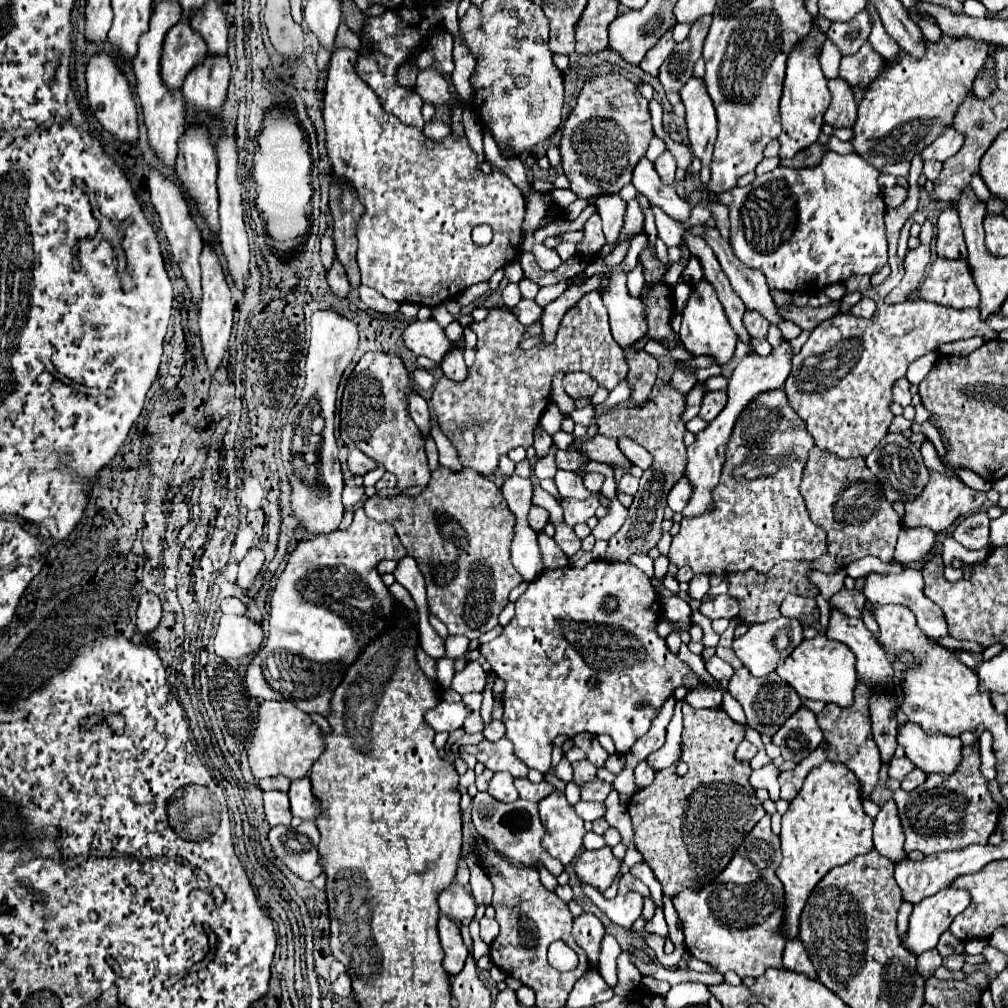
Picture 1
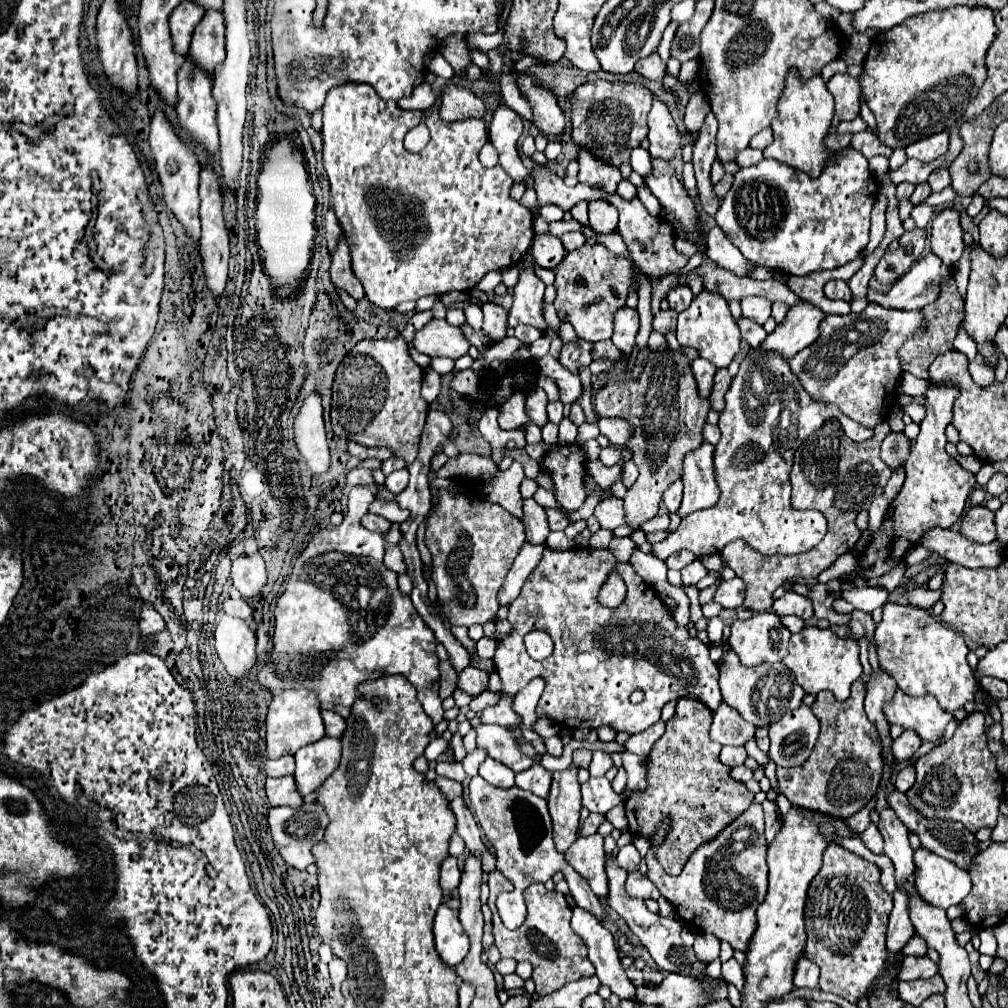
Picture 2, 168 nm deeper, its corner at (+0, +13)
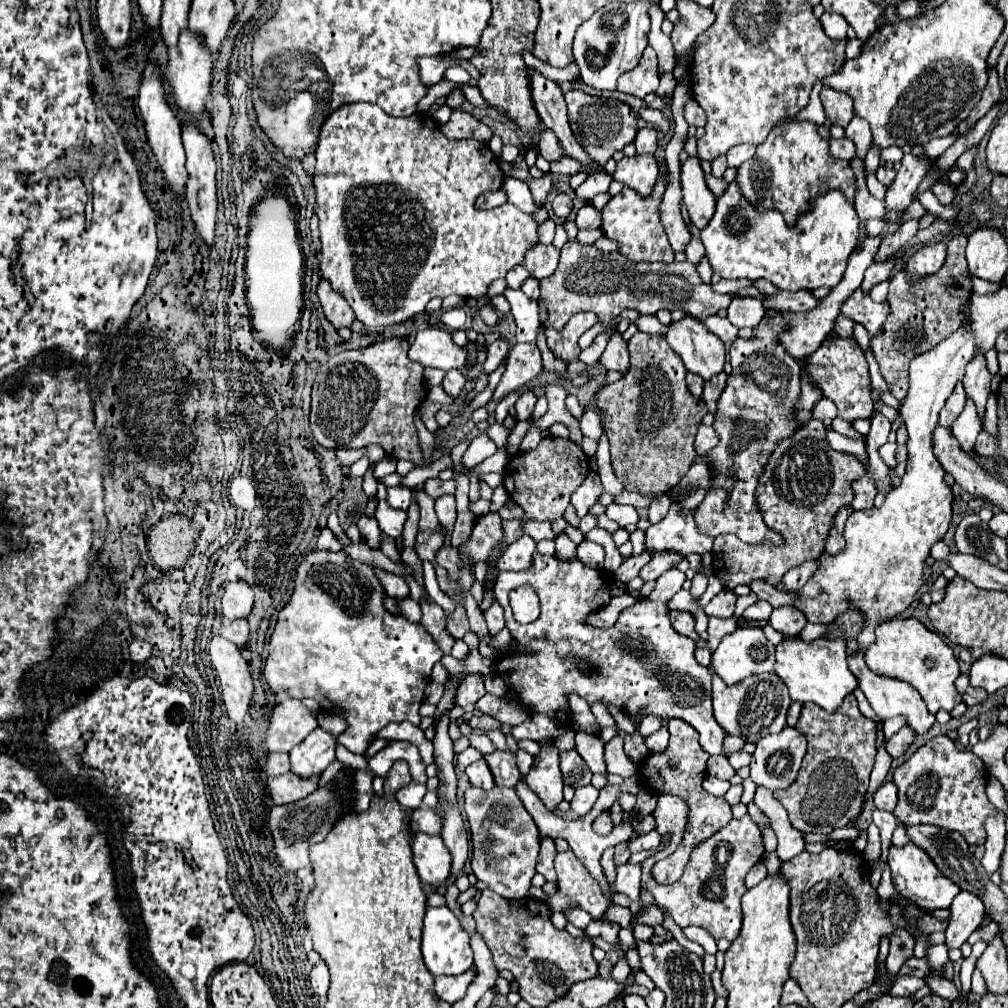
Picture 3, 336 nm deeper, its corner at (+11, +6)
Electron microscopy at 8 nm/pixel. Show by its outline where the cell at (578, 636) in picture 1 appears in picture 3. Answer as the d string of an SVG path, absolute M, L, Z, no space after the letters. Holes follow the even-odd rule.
M534 553L532 567L526 571L500 571L494 585L498 603L504 609L506 627L516 643L534 649L532 655L508 655L496 663L498 675L514 689L528 709L554 717L566 707L566 693L578 693L592 703L606 703L624 709L632 719L642 719L648 713L656 713L664 719L682 719L692 725L700 735L700 745L710 755L722 755L724 729L712 715L712 675L706 667L694 659L694 641L678 635L670 625L668 599L682 589L686 575L674 568L662 574L656 581L654 591L644 601L624 609L618 623L610 629L596 629L586 625L586 615L602 609L610 601L610 575L586 567L580 559L562 561L554 555ZM528 583L536 589L542 605L538 621L520 625L512 617L508 605L508 591ZM574 659L586 659L596 665L596 673L578 671Z

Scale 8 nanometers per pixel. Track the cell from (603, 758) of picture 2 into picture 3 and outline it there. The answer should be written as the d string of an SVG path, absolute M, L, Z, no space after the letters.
M576 733L576 751L588 763L592 773L606 773L604 763L604 743L590 733Z

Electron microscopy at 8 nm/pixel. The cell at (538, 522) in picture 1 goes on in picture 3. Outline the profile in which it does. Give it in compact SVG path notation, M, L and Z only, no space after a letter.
M522 535L518 541L506 547L502 557L498 559L500 571L524 571L532 565L532 555L536 551L536 543L532 537Z

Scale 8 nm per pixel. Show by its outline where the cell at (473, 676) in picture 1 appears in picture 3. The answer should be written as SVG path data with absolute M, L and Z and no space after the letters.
M468 675L460 687L458 687L458 695L456 695L456 705L466 707L470 703L476 703L482 695L486 693L484 689L484 679L480 675Z

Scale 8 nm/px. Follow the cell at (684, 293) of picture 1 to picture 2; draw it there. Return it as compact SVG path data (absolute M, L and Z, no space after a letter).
M679 284L677 288L673 288L673 290L669 292L667 300L669 300L669 306L671 306L673 310L683 312L683 310L691 304L691 300L693 300L693 292L691 292L691 288L689 288L687 284Z

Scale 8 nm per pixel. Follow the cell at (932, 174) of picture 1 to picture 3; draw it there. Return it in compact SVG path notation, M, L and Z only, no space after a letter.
M934 183L932 185L932 191L936 195L936 199L942 203L942 205L950 205L954 199L956 199L956 187L954 185L948 185L948 183Z

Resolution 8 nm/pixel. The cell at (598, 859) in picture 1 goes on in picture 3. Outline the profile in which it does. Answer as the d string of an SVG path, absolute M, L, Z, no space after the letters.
M568 849L564 853L558 853L556 861L554 861L554 867L556 867L556 875L558 875L558 891L554 893L554 897L546 899L550 911L562 911L564 913L568 909L580 907L580 909L588 911L594 921L602 921L606 909L612 903L604 897L604 891L600 891L600 883L596 883L596 879L592 879L592 875L588 875L588 869L576 859L574 851Z

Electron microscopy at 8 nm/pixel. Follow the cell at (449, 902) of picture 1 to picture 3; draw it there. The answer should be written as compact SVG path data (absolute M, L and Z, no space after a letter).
M418 831L412 841L412 853L414 865L424 885L436 887L448 879L452 855L448 847L444 847L440 835L426 835Z

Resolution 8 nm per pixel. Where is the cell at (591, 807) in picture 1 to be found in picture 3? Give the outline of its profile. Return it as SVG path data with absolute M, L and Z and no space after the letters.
M594 785L578 787L574 799L570 801L572 811L574 811L576 815L586 815L586 813L592 809L592 805L594 805L596 799L598 799L598 789L596 789Z

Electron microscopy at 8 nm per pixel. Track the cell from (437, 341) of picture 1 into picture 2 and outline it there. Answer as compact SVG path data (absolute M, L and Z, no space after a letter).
M431 318L421 330L413 336L413 346L417 352L427 356L447 356L461 358L469 350L469 342L457 326L451 326L447 320Z

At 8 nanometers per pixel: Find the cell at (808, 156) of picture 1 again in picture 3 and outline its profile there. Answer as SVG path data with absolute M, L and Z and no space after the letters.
M842 137L842 139L830 139L830 153L836 159L844 159L844 161L852 161L856 157L856 147L850 139Z

